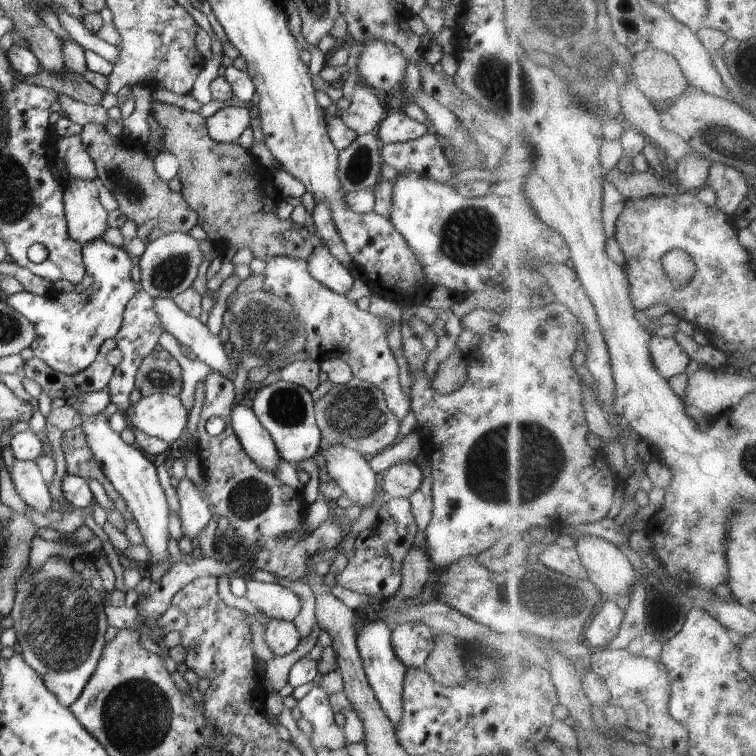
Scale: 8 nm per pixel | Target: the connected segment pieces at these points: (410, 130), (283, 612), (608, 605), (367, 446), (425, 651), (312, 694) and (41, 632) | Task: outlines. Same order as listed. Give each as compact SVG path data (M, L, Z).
M401 110L390 111L375 131L381 145L413 141L426 133L428 128L425 123L408 117Z
M250 577L245 596L260 612L271 619L293 621L300 612L302 602L291 590L279 584L264 583Z
M606 598L596 616L592 619L584 641L594 648L608 648L621 633L627 611L616 604L616 600Z
M359 378L346 384L333 384L328 394L315 402L315 418L323 437L322 446L338 443L368 458L396 442L401 424L399 418L390 412L383 392Z
M408 621L407 623L400 623L391 629L391 645L406 667L414 667L415 669L422 669L425 666L428 655L434 650L433 630L422 621Z
M320 673L317 675L313 680L312 690L298 700L297 704L301 716L312 725L310 742L316 754L321 748L331 751L346 748L343 728L334 723L334 712L329 703L330 695L320 688L321 676Z
M54 555L33 576L26 572L18 579L10 614L22 648L20 654L62 706L69 708L93 675L106 644L106 606L103 598L74 571L70 560Z

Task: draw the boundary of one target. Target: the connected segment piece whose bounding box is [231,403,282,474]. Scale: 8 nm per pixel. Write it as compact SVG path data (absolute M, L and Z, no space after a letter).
M235 404L231 410L231 427L249 458L260 468L275 474L282 458L270 434L260 424L252 409L247 405Z

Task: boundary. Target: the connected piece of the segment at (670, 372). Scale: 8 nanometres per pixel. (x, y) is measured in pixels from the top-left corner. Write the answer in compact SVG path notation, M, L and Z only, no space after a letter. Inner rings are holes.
M654 335L651 349L658 370L661 370L668 380L688 372L688 366L692 364L690 353L682 344L678 344L675 337Z

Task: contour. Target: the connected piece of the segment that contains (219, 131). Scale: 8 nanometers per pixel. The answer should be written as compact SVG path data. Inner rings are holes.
M228 106L204 120L204 128L212 140L219 143L236 143L250 125L248 108Z

